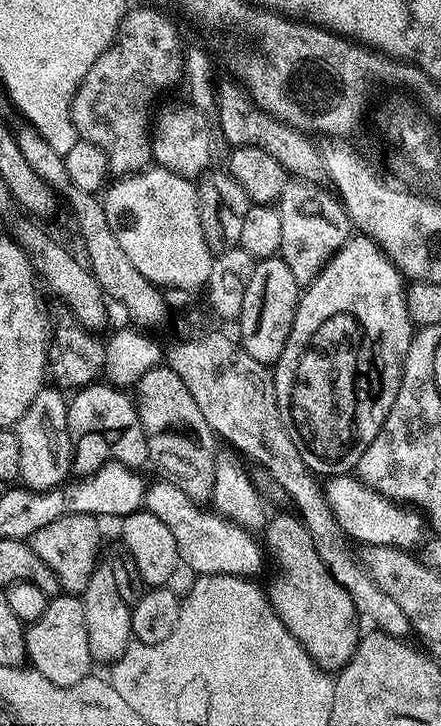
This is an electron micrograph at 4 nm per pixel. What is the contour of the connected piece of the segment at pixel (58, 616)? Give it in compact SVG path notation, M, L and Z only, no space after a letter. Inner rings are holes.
M61 594L51 597L47 603L40 617L27 625L24 634L28 646L27 659L38 674L56 686L77 686L94 672L83 599L76 594Z

